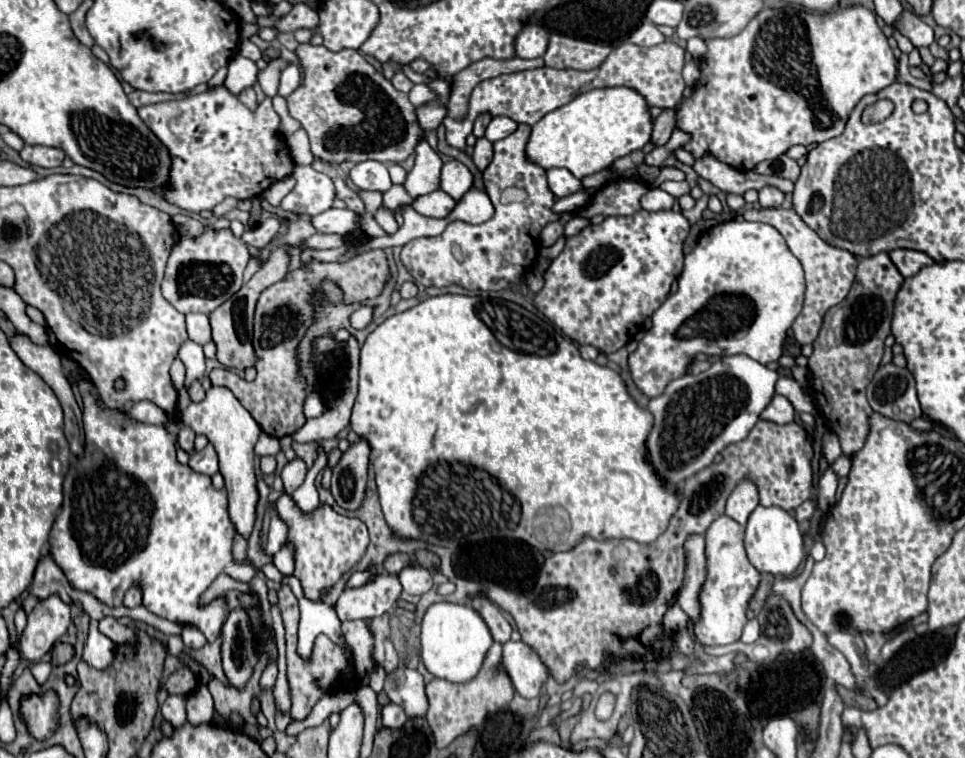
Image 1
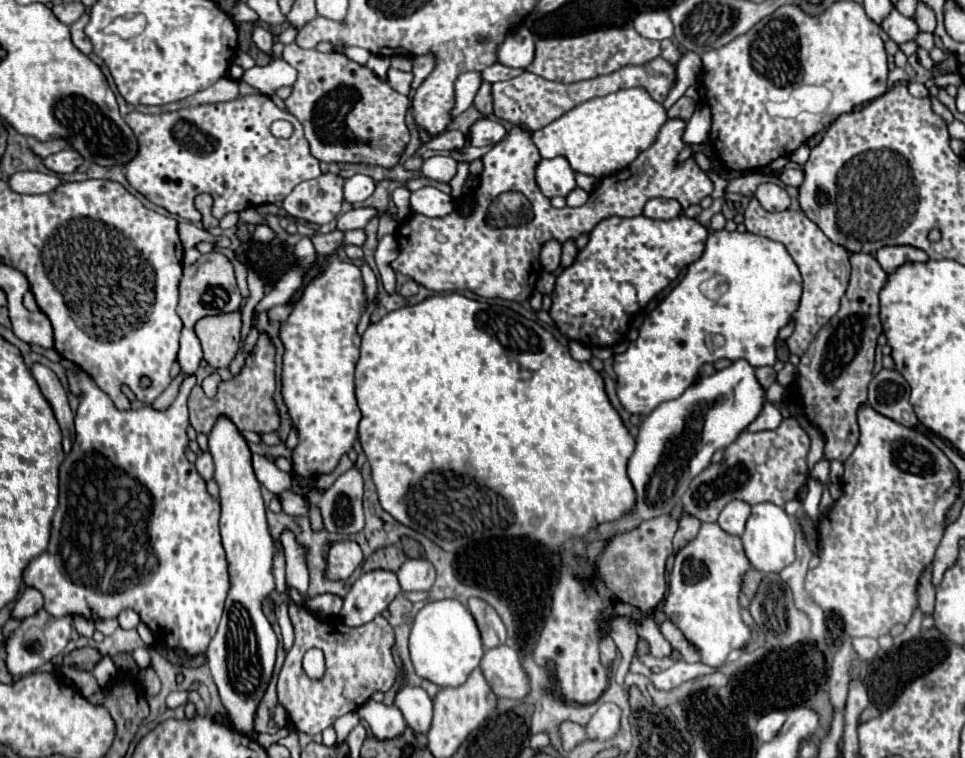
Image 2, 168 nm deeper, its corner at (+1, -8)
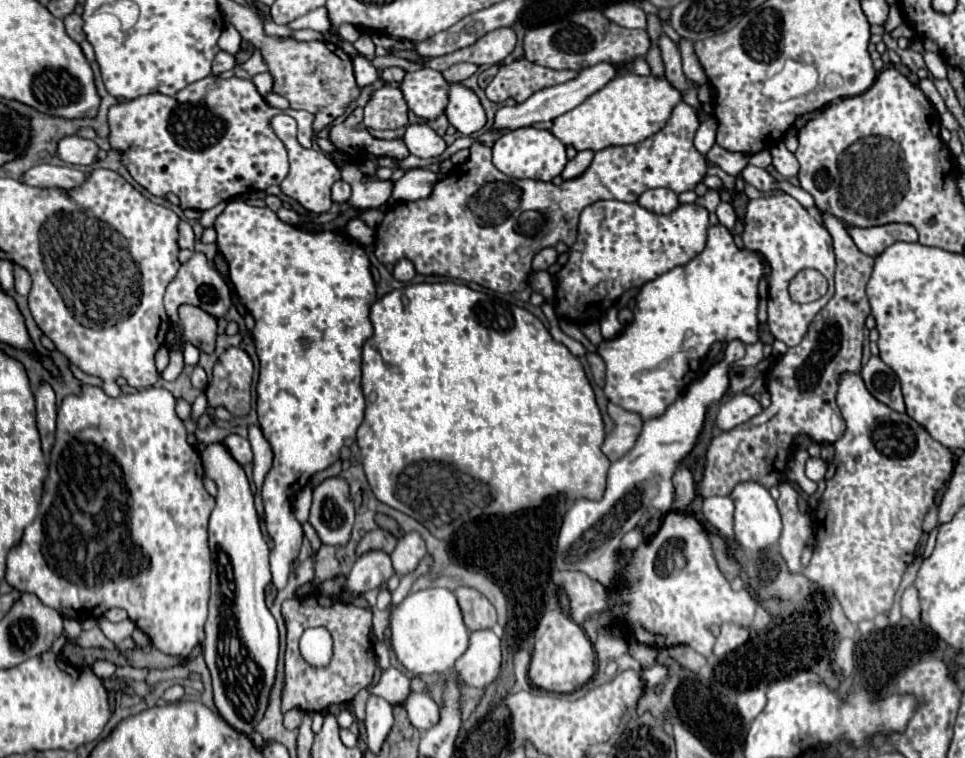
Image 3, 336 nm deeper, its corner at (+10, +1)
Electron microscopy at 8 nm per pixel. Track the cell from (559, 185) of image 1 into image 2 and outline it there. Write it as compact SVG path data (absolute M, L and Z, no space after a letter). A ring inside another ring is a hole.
M565 157L541 159L535 167L535 183L545 197L567 197L571 189L575 189L575 173Z

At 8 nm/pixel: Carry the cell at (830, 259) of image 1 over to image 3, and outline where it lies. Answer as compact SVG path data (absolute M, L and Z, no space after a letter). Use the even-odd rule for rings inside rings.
M774 192L766 194L758 200L748 200L746 214L744 214L744 234L742 234L744 246L750 250L758 250L766 256L766 260L772 266L768 286L768 326L776 340L784 342L786 346L796 346L806 330L812 318L826 306L826 302L834 294L834 248L832 238L824 224L820 224L810 212L804 210L804 206L794 200L786 192ZM804 268L814 268L828 280L828 292L808 304L798 304L788 294L790 280Z

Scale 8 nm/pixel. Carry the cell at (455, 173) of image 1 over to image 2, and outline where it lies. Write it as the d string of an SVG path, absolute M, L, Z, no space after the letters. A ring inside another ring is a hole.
M433 155L429 159L423 161L421 165L421 173L429 179L435 179L435 181L443 181L447 183L457 171L457 161L449 155Z

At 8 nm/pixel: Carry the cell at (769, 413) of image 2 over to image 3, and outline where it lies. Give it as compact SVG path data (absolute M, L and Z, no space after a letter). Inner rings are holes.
M740 392L738 396L732 396L728 402L720 404L720 412L716 416L716 424L722 430L732 430L740 424L744 424L746 420L758 416L762 412L760 402L754 396L748 396L744 392Z

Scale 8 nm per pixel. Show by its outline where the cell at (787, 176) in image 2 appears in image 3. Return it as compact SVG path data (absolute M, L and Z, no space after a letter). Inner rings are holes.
M782 142L772 148L772 164L774 164L774 168L776 168L784 178L796 176L796 174L798 174L798 168L800 168L796 156L794 156L792 152L788 152Z

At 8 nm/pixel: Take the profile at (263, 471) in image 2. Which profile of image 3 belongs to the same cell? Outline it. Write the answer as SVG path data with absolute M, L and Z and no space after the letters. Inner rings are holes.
M232 434L232 436L228 436L228 438L224 440L224 444L226 444L226 448L230 450L230 454L236 458L236 462L238 462L238 464L242 464L242 466L252 464L254 454L252 454L250 442L248 442L246 438L240 438L240 436Z

